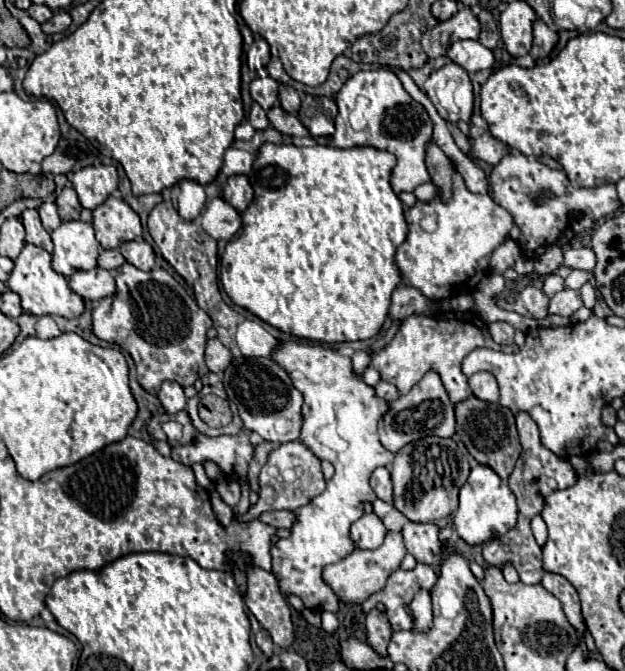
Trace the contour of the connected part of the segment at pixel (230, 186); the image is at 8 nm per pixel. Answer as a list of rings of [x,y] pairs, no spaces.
[[[242,174],[228,178],[222,196],[224,196],[226,202],[230,202],[232,206],[236,206],[238,212],[244,212],[248,208],[248,204],[254,200],[252,186],[250,186],[248,178],[242,176]]]

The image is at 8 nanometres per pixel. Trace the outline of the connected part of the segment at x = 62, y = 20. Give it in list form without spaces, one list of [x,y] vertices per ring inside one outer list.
[[[56,12],[52,20],[48,20],[48,22],[44,22],[44,24],[42,24],[42,30],[44,30],[46,34],[64,32],[64,30],[70,26],[70,22],[72,22],[70,14],[66,14],[66,12]]]

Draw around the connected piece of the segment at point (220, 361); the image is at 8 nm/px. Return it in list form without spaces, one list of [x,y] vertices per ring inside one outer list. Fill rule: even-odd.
[[[210,338],[206,346],[206,366],[210,368],[210,372],[222,374],[230,362],[232,362],[230,350],[218,338]]]

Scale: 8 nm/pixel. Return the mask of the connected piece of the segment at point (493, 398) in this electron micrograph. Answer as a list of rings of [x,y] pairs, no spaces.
[[[476,372],[468,378],[468,384],[476,398],[484,402],[498,402],[498,384],[490,372]]]

